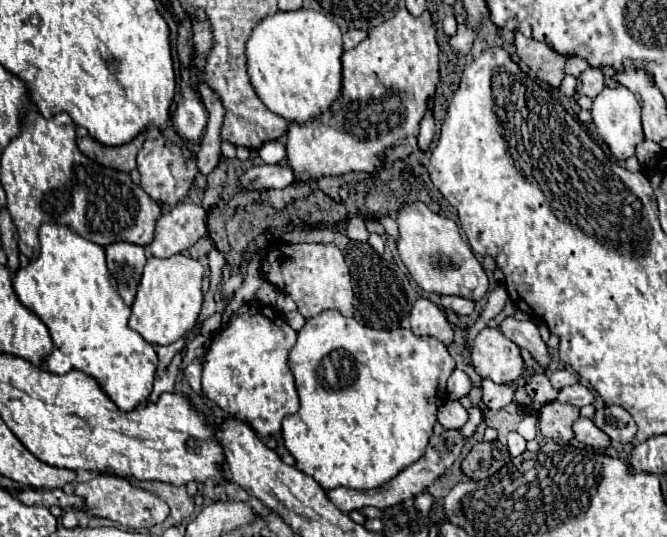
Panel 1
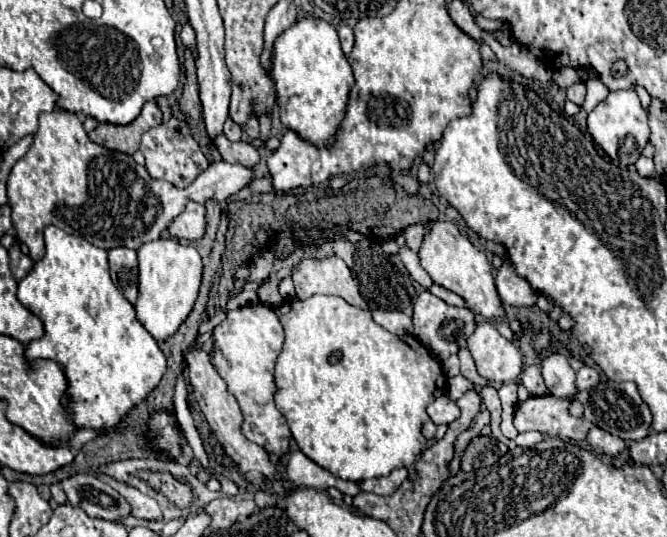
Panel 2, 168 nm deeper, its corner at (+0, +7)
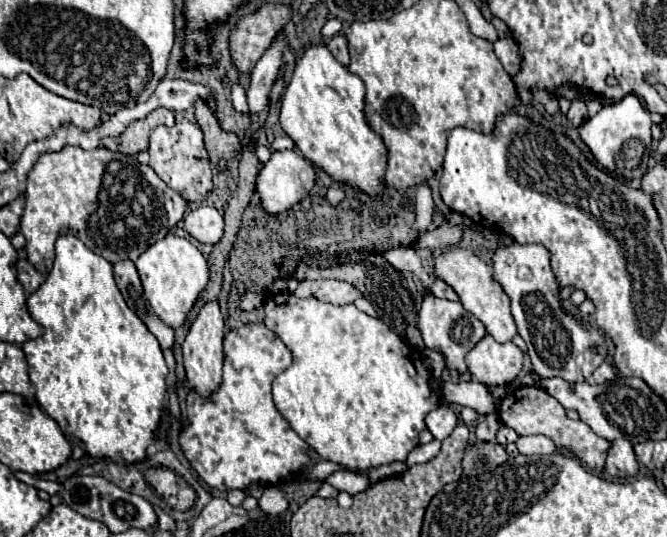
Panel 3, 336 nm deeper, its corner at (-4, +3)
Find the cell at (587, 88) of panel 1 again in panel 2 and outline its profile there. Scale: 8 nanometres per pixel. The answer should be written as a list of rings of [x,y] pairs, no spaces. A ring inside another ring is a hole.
[[[577,81],[577,83],[573,83],[573,85],[567,89],[567,99],[573,101],[573,103],[577,103],[577,105],[581,105],[581,103],[585,101],[585,93],[587,93],[585,83],[583,83],[583,81]]]

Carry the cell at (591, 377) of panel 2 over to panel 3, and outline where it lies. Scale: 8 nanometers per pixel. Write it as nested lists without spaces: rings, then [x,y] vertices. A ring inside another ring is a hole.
[[[603,363],[589,379],[587,379],[587,383],[591,383],[591,385],[599,385],[599,383],[605,383],[605,381],[611,381],[615,377],[615,371],[613,371],[613,367],[609,365],[609,363]]]

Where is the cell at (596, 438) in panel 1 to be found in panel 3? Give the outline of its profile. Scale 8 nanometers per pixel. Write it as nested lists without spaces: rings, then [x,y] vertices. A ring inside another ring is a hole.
[[[627,439],[613,441],[609,455],[607,455],[605,471],[617,479],[627,479],[627,477],[633,477],[639,473],[639,463],[637,463],[633,447]]]

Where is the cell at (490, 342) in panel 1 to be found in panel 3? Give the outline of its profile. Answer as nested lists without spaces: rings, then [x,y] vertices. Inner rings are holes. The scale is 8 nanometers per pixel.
[[[485,335],[465,357],[471,379],[483,385],[507,385],[521,367],[523,353],[513,343],[497,343],[491,335]]]

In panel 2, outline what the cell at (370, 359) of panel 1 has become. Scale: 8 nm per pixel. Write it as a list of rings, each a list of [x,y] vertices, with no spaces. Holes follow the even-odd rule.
[[[313,295],[311,299],[305,301],[287,301],[285,305],[281,305],[279,309],[275,309],[275,313],[281,319],[281,325],[285,329],[285,343],[283,343],[283,351],[277,359],[277,367],[275,367],[275,383],[279,387],[277,395],[275,395],[275,403],[277,409],[285,415],[287,425],[293,433],[293,439],[297,441],[299,449],[311,459],[315,461],[319,467],[327,469],[331,475],[339,477],[339,479],[347,479],[347,481],[363,481],[363,479],[373,479],[373,477],[387,477],[395,467],[411,467],[415,463],[415,459],[427,449],[427,439],[421,433],[423,423],[429,419],[427,415],[427,405],[435,401],[435,391],[437,387],[446,388],[446,376],[443,375],[441,363],[437,359],[431,359],[429,351],[417,341],[417,351],[403,339],[397,337],[393,333],[389,333],[387,329],[383,329],[379,323],[373,321],[371,311],[367,309],[357,309],[353,305],[349,305],[345,299],[335,297],[335,295]]]

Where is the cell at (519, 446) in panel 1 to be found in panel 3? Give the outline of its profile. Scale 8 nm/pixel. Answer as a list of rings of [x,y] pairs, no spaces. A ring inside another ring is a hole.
[[[501,425],[499,427],[499,431],[497,431],[497,443],[499,445],[507,445],[507,443],[515,443],[519,439],[519,435],[515,433],[515,431],[511,431],[511,427],[507,427],[507,425]]]

